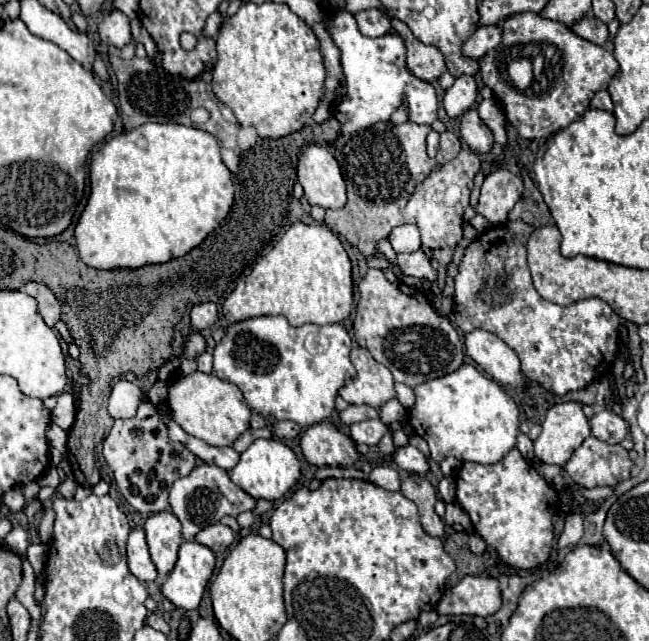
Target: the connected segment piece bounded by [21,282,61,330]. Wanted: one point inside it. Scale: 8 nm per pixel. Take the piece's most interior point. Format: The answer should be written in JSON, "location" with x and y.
{"location":[48,306]}

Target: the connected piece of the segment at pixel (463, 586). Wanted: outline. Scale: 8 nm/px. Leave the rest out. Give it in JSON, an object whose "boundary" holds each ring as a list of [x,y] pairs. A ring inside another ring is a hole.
{"boundary":[[[482,574],[465,576],[457,586],[449,588],[439,606],[439,614],[469,614],[469,616],[491,616],[501,608],[499,580]]]}

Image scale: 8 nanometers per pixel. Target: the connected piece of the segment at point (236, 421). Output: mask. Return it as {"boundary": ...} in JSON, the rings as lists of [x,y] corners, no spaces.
{"boundary":[[[195,372],[171,384],[159,380],[157,384],[153,384],[147,396],[157,406],[165,408],[187,434],[205,440],[211,446],[231,446],[249,428],[251,408],[247,406],[241,390],[229,382],[219,380],[213,374]]]}

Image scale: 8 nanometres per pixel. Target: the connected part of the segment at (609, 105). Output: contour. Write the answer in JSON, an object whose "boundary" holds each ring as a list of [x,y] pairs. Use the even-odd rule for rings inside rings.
{"boundary":[[[599,90],[595,94],[595,98],[591,100],[591,108],[601,108],[601,110],[607,110],[611,112],[613,110],[613,102],[611,102],[611,96],[607,90]]]}

